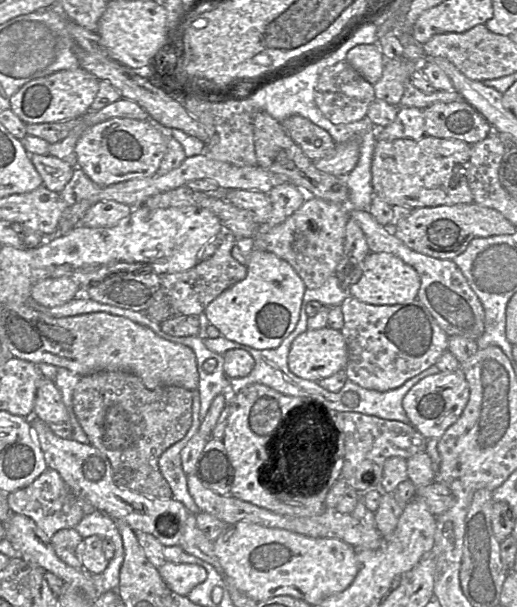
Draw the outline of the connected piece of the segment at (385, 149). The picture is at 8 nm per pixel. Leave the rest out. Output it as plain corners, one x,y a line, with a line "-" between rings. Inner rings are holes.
423,136
419,139
377,140
371,164
373,196
391,206
409,208
469,204
473,195
466,164
471,145
459,139

